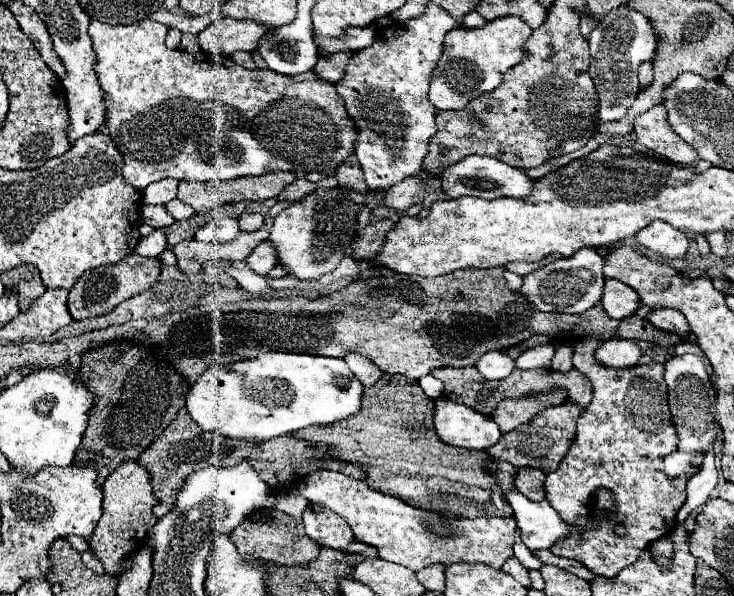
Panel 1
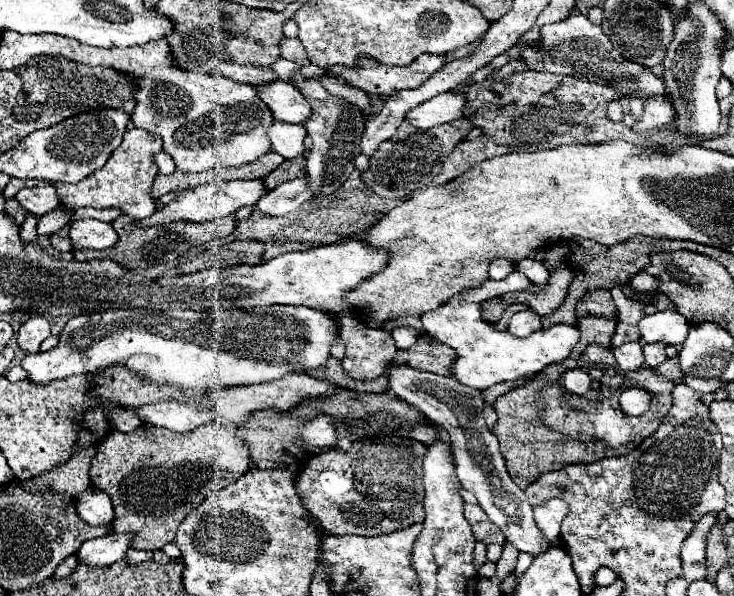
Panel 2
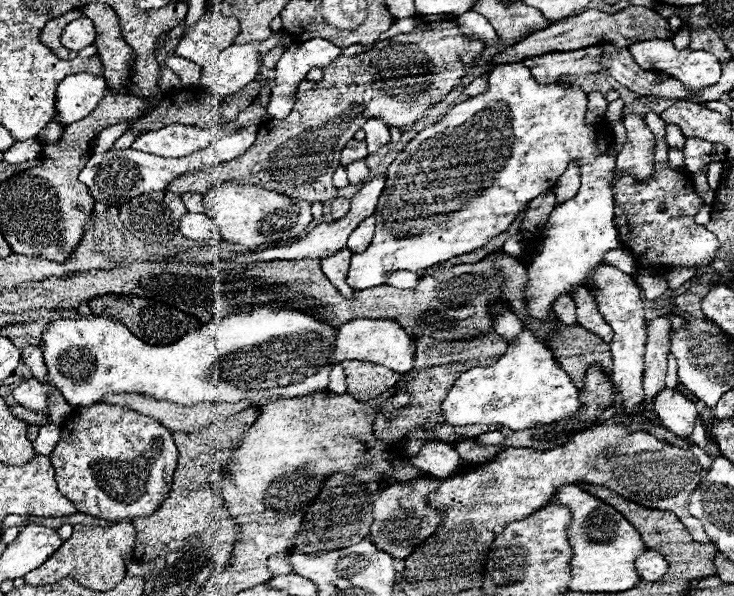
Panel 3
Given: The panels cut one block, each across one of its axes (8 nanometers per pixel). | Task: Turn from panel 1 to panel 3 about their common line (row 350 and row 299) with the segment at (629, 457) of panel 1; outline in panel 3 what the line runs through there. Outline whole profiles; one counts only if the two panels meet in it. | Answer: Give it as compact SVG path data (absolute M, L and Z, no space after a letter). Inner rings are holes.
M572 286L570 288L570 296L576 302L578 322L586 330L590 330L590 332L598 334L600 338L604 338L604 342L610 342L614 336L614 332L606 320L602 318L602 314L598 312L595 298L591 295L588 288L586 286Z

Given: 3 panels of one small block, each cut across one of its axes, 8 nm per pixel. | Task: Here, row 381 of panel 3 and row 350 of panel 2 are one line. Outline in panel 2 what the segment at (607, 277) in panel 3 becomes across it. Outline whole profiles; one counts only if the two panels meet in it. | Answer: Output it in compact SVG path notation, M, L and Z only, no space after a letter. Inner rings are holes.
M628 342L612 350L616 356L618 366L628 372L628 370L638 370L644 366L644 356L642 356L642 344L640 342Z

